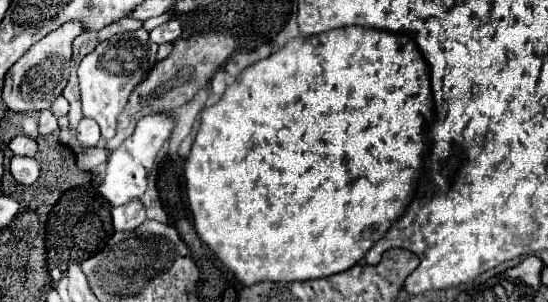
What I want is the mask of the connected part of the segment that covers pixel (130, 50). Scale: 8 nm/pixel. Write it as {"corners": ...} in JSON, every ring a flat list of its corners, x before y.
{"corners":[[135,29,121,35,115,35,107,41,101,41,93,53,89,53,79,65,79,87,81,87,81,105,83,115,91,117,101,127,101,137,111,139,115,135,117,117,123,113,129,93,137,83,147,75,157,59,157,43,149,39,147,29]]}

